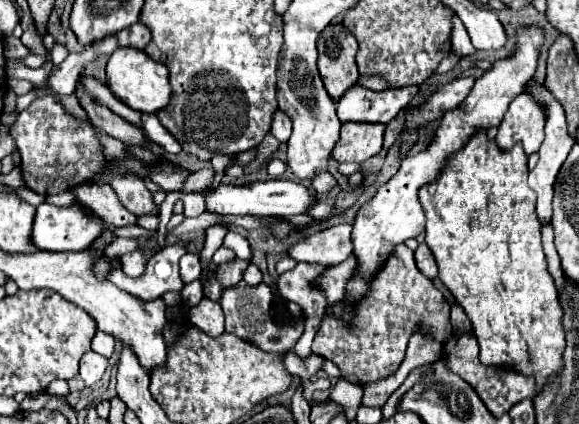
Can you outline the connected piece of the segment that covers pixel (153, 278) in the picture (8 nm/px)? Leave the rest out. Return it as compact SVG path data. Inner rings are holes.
M178 241L174 245L164 247L160 253L152 255L146 273L142 277L138 279L126 277L122 269L114 267L108 273L108 281L146 301L158 299L158 295L164 295L166 291L180 291L184 283L178 273L178 261L186 251L188 251L188 243Z

